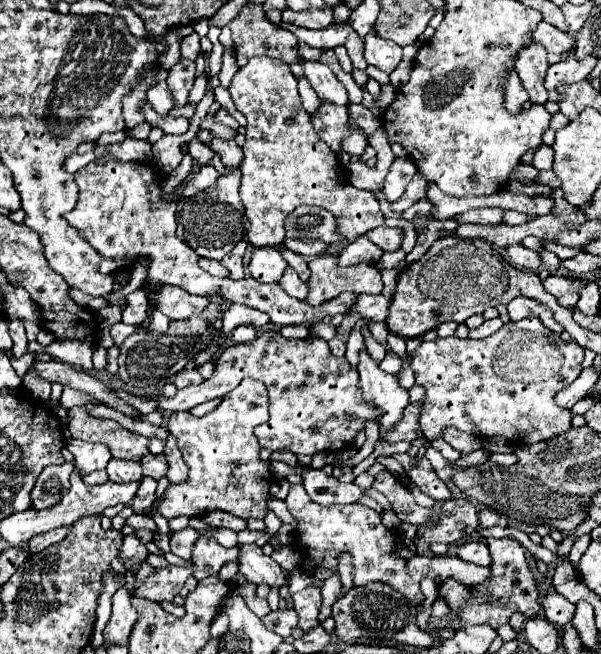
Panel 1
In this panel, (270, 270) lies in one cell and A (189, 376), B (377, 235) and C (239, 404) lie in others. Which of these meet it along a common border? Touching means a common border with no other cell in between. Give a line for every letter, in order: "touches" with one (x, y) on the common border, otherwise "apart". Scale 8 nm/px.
A: apart
B: apart
C: apart

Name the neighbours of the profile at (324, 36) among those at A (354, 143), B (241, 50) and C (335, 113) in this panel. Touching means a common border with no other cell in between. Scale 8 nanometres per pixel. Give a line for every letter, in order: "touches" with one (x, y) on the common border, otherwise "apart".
A: apart
B: touches (311, 46)
C: apart

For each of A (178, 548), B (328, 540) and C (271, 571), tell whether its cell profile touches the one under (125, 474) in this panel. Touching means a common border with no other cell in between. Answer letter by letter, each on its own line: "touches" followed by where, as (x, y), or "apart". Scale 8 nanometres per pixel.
A: apart
B: apart
C: apart

